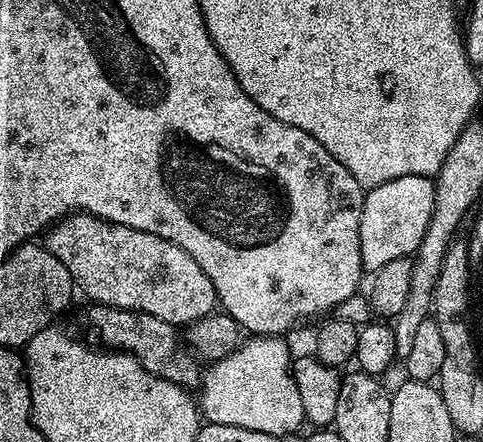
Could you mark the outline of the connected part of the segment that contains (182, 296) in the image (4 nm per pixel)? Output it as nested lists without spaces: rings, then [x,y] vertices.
[[[70,213],[52,225],[45,238],[45,247],[67,267],[74,287],[80,293],[87,294],[92,303],[155,314],[155,318],[163,318],[163,322],[174,326],[194,324],[199,318],[211,315],[218,307],[217,291],[211,278],[203,274],[199,262],[195,262],[187,250],[175,246],[175,242],[167,242],[167,238],[159,238],[155,234],[147,234],[143,230],[135,230],[89,213]]]

